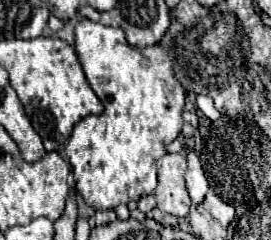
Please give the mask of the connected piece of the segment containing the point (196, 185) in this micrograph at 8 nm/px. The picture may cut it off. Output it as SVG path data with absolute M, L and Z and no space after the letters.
M194 151L186 153L188 161L188 171L186 171L186 187L192 197L192 203L202 203L206 191L208 191L208 179L204 175L204 169L200 165L200 159Z

